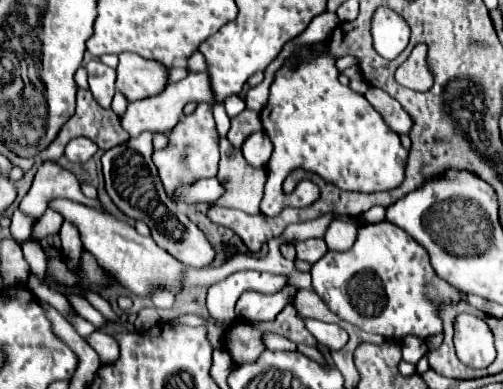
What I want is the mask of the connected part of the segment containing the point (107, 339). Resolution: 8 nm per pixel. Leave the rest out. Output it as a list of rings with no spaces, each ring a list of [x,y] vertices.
[[[94,331],[92,335],[86,337],[86,343],[100,355],[102,363],[106,363],[106,361],[114,361],[116,355],[118,355],[118,345],[116,345],[116,341],[112,341],[112,337],[106,335],[106,333]]]

